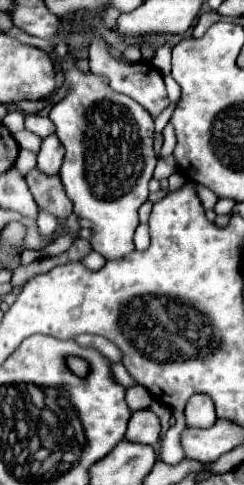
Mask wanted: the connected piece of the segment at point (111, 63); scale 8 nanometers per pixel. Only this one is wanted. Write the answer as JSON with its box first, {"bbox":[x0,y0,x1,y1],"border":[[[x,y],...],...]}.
{"bbox":[90,39,170,117],"border":[[[92,39],[90,45],[90,71],[94,71],[94,75],[106,77],[110,89],[114,89],[116,93],[124,93],[128,97],[132,97],[136,103],[140,103],[152,117],[160,115],[168,105],[170,99],[166,97],[166,87],[164,87],[164,79],[160,75],[160,71],[152,65],[152,63],[126,63],[116,59],[114,55],[110,55],[108,47],[104,45],[102,39]]]}

